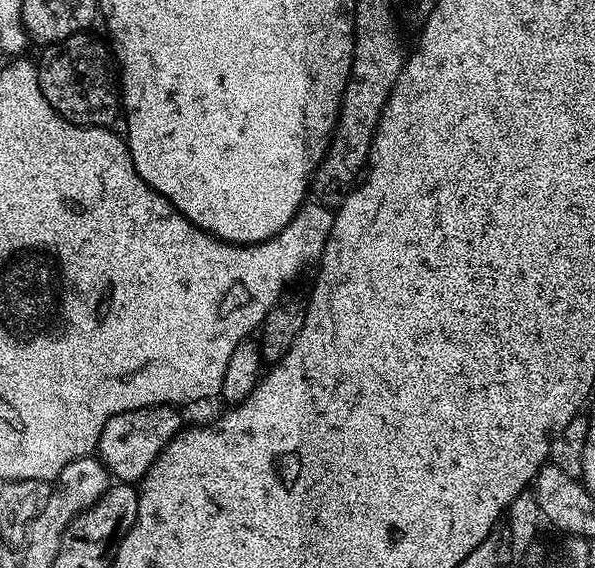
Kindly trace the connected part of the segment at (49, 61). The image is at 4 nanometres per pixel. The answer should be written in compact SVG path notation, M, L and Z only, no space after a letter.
M82 33L72 35L58 43L50 43L44 48L41 59L36 60L39 85L43 89L43 97L53 106L67 121L71 121L80 127L107 127L112 128L113 122L118 122L119 112L123 104L119 94L119 75L115 70L111 51L104 42L92 39L92 34Z

